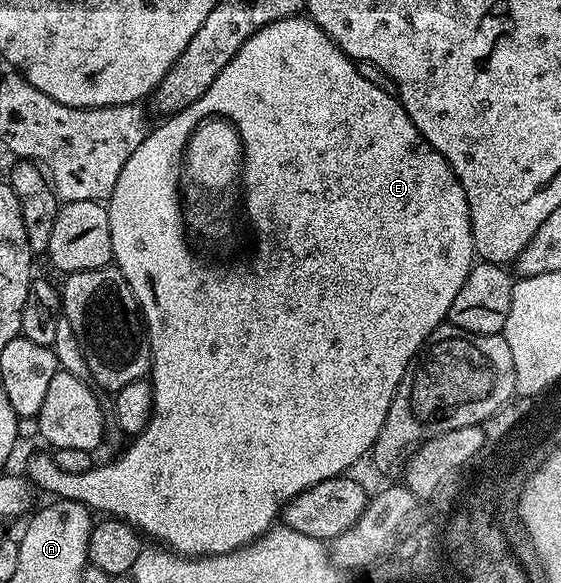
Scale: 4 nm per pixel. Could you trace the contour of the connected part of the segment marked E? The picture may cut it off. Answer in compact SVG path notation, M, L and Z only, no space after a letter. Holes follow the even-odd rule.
M309 16L289 17L264 27L256 35L250 37L244 47L230 61L228 67L224 71L220 71L220 75L216 75L216 79L208 87L208 91L204 91L204 95L200 95L200 99L196 99L196 103L184 107L179 113L167 116L163 120L166 121L163 125L156 126L154 130L151 128L145 134L143 143L146 144L146 147L150 151L156 151L170 165L170 197L120 197L114 190L108 200L108 208L112 227L113 264L122 272L124 279L128 279L128 283L132 287L132 295L136 295L146 337L150 341L148 380L150 389L154 393L154 406L142 433L137 434L131 440L134 442L115 461L110 461L107 465L95 464L80 475L68 475L64 471L60 471L60 467L54 465L53 456L49 452L32 454L26 461L27 471L25 470L25 472L28 474L29 480L39 490L41 490L40 488L48 489L55 493L53 496L58 499L78 501L95 514L102 513L98 515L109 515L111 518L121 519L127 525L133 526L139 534L147 533L148 536L163 541L166 544L163 546L169 547L175 554L183 557L191 559L219 557L225 553L236 553L248 545L253 545L258 538L266 536L275 528L274 520L277 517L279 520L280 514L290 502L297 499L298 494L306 489L316 487L316 483L320 483L324 479L343 476L354 464L363 460L373 450L376 439L380 435L380 427L384 427L384 419L388 415L392 399L400 387L400 379L404 379L406 368L414 360L414 356L418 354L422 344L430 338L432 331L446 321L448 311L452 307L452 299L456 299L460 287L464 287L464 279L468 279L471 267L476 264L476 254L472 239L468 199L464 195L464 187L460 187L452 167L422 138L420 131L416 131L412 119L404 111L397 96L393 92L385 93L376 82L369 81L358 69L361 68L351 61L348 54L339 45L334 44L334 40L316 22L311 21ZM186 229L190 233L188 237L194 241L184 241L186 235L180 231L186 231ZM200 229L202 229L202 239L198 235Z

